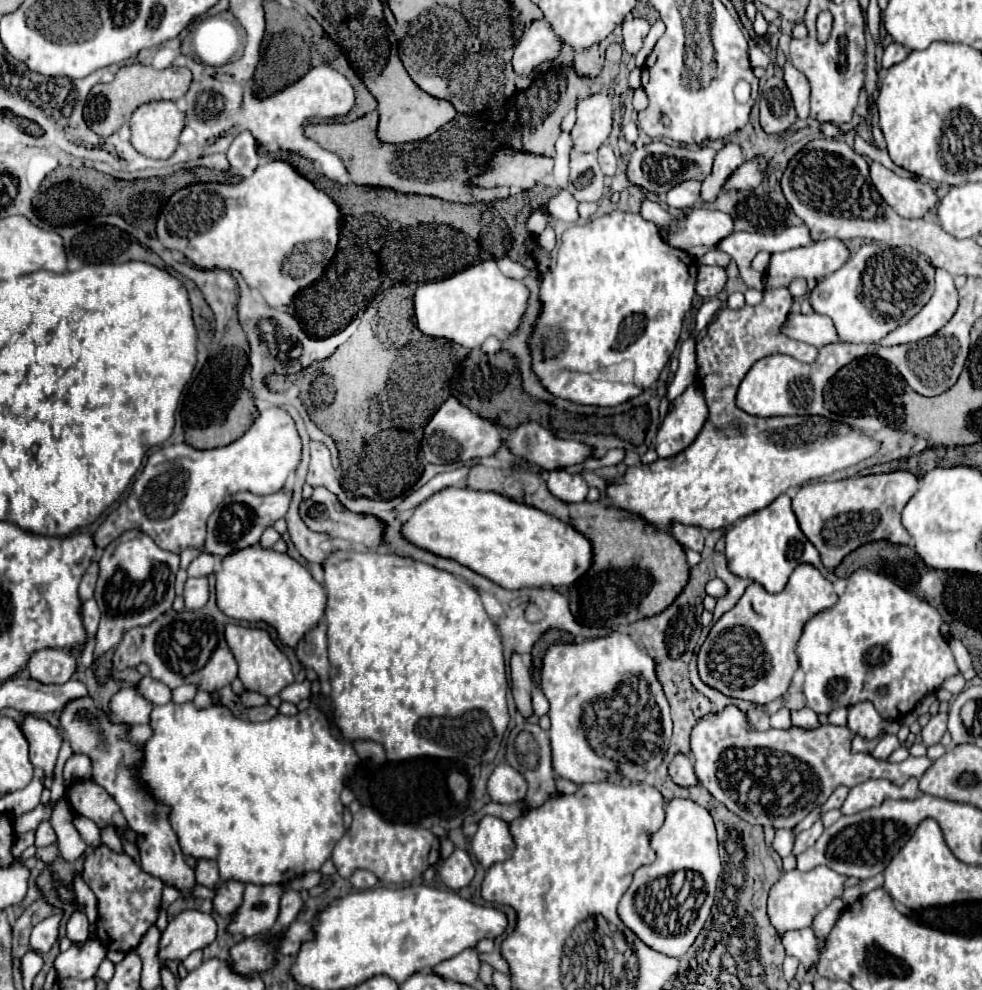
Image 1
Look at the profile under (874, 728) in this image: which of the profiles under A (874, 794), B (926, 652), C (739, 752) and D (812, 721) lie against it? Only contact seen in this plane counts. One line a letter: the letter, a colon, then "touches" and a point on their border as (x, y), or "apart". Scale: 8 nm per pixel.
A: apart
B: touches (873, 706)
C: touches (850, 730)
D: apart

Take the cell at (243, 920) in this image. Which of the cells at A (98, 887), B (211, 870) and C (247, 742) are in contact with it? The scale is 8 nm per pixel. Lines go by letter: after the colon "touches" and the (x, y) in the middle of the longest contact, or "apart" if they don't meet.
A: apart
B: apart
C: touches (265, 884)

